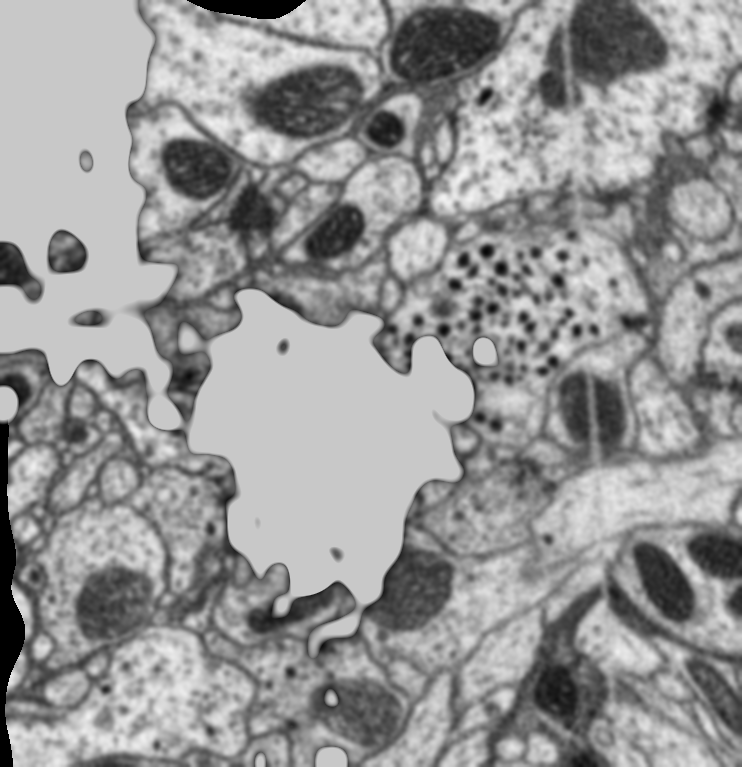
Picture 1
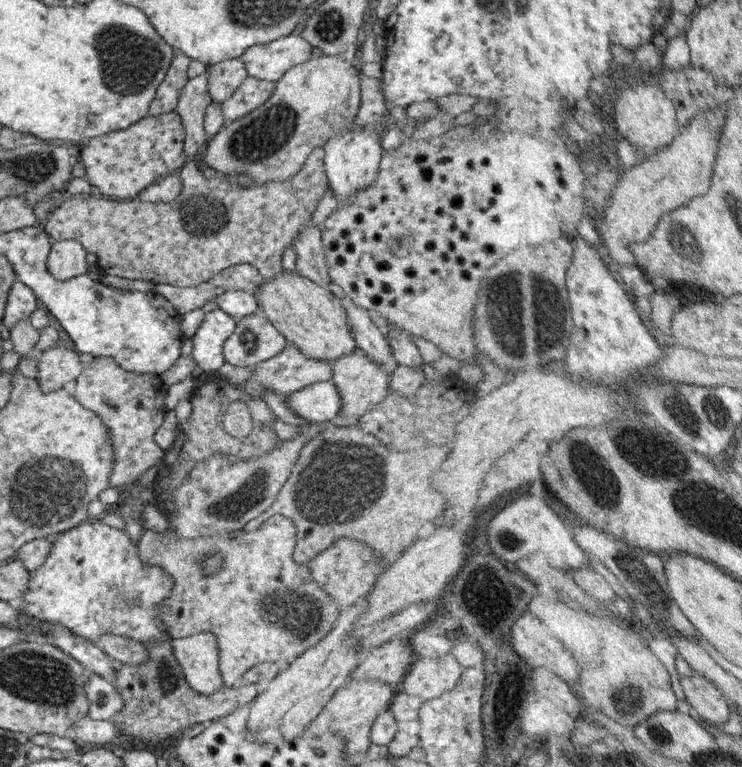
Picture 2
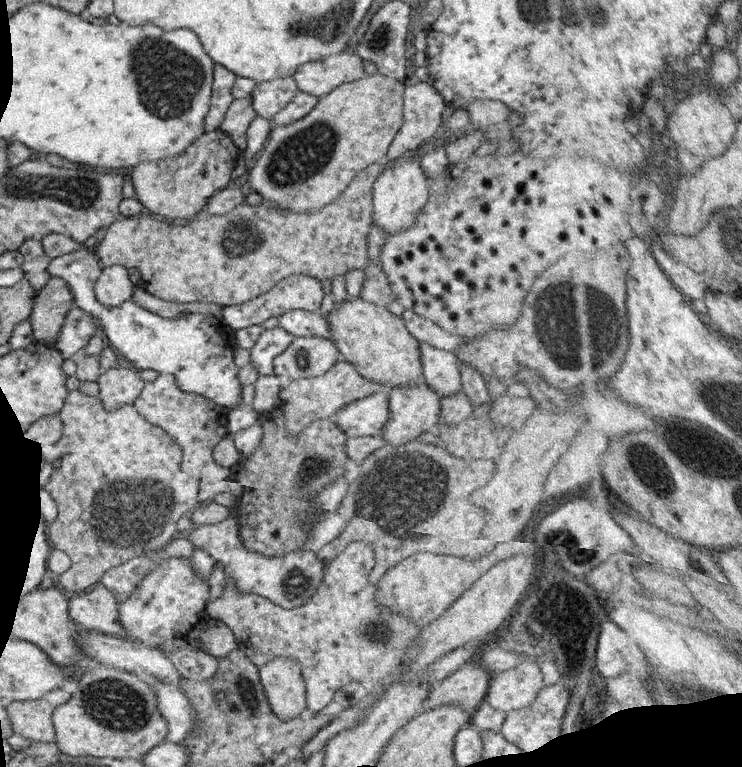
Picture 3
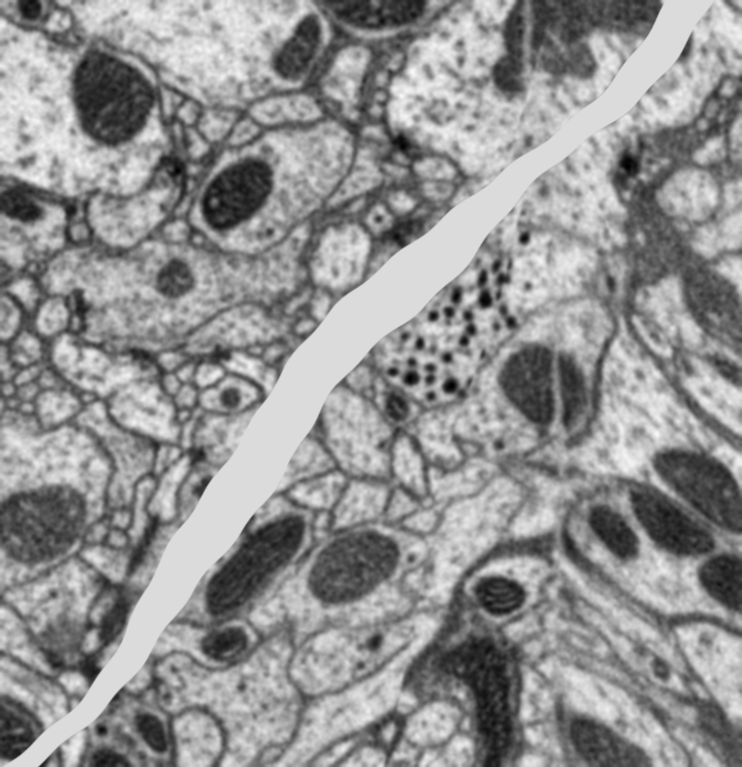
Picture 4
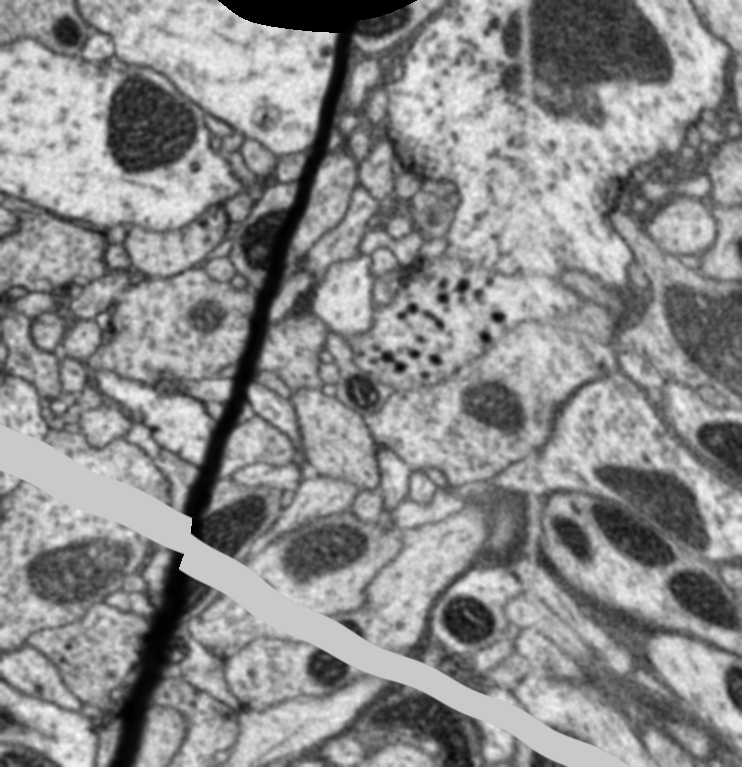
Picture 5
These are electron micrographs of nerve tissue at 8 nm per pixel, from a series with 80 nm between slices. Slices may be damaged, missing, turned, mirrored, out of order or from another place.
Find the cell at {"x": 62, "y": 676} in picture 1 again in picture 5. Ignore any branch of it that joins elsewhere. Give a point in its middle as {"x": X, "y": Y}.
{"x": 27, "y": 670}

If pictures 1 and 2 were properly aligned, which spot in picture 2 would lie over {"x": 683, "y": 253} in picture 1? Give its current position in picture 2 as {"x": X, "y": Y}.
{"x": 621, "y": 154}

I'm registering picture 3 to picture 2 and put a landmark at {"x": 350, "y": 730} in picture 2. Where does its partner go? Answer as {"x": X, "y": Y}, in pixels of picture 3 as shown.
{"x": 438, "y": 747}

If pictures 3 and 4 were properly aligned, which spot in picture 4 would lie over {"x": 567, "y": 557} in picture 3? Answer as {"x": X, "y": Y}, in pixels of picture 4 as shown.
{"x": 498, "y": 604}

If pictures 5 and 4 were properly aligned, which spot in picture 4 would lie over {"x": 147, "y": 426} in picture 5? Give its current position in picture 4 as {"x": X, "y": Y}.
{"x": 103, "y": 403}

